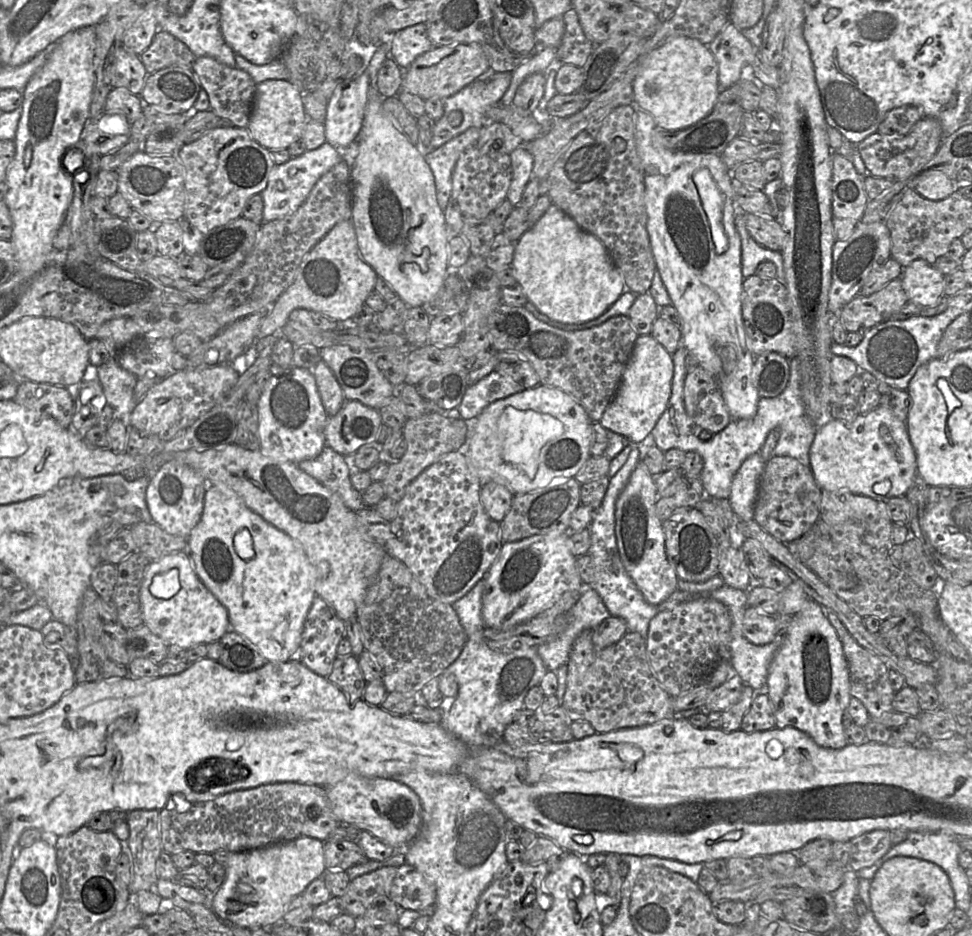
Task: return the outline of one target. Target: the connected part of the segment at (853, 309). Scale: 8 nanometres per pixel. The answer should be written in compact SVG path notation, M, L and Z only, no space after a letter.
M897 278L869 296L856 296L840 311L842 324L848 332L866 331L897 313L909 301Z

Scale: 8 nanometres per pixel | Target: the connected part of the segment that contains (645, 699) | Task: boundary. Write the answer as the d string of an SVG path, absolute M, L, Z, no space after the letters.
M594 629L584 630L574 641L567 665L566 690L561 703L569 720L586 721L596 733L642 727L677 716L671 697L660 685L651 669L646 651L646 639L637 632L627 632L614 645L597 650L592 638Z

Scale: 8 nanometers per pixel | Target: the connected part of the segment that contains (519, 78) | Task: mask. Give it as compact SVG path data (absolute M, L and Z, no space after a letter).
M537 44L537 53L512 72L510 86L501 99L502 105L513 105L513 99L519 85L531 74L539 72L545 73L555 57L555 49Z

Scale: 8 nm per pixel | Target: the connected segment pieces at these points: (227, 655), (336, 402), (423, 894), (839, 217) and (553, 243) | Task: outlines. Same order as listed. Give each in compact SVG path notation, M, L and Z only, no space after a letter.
M228 627L220 639L221 657L217 660L224 667L236 672L250 672L264 666L268 661L242 635Z
M323 359L314 366L312 374L327 415L334 416L346 401L340 384Z
M404 863L397 868L397 873L389 891L389 898L401 910L419 912L435 904L436 891L423 874Z
M832 152L832 221L837 240L845 240L851 236L859 224L866 206L870 201L864 190L863 176L859 175L852 162Z
M553 203L515 243L510 266L528 301L549 318L565 324L598 318L626 290L625 279L605 245Z

